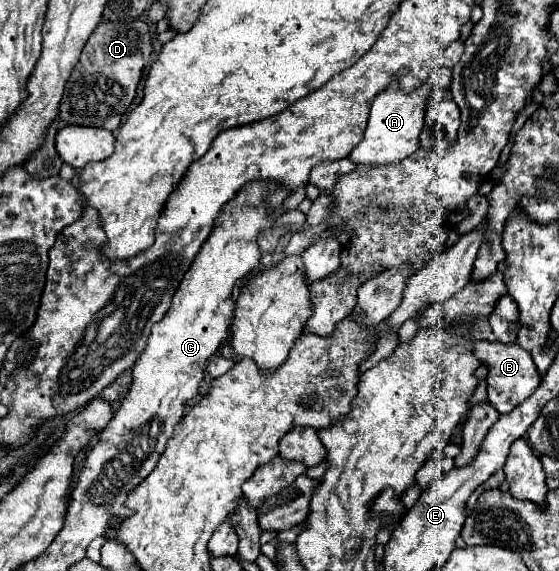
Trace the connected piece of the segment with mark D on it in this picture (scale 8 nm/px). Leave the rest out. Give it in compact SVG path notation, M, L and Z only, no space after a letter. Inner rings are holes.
M143 19L97 25L65 85L65 93L59 105L61 121L115 131L121 125L127 107L137 95L137 85L145 65L151 61L151 53L151 29Z

